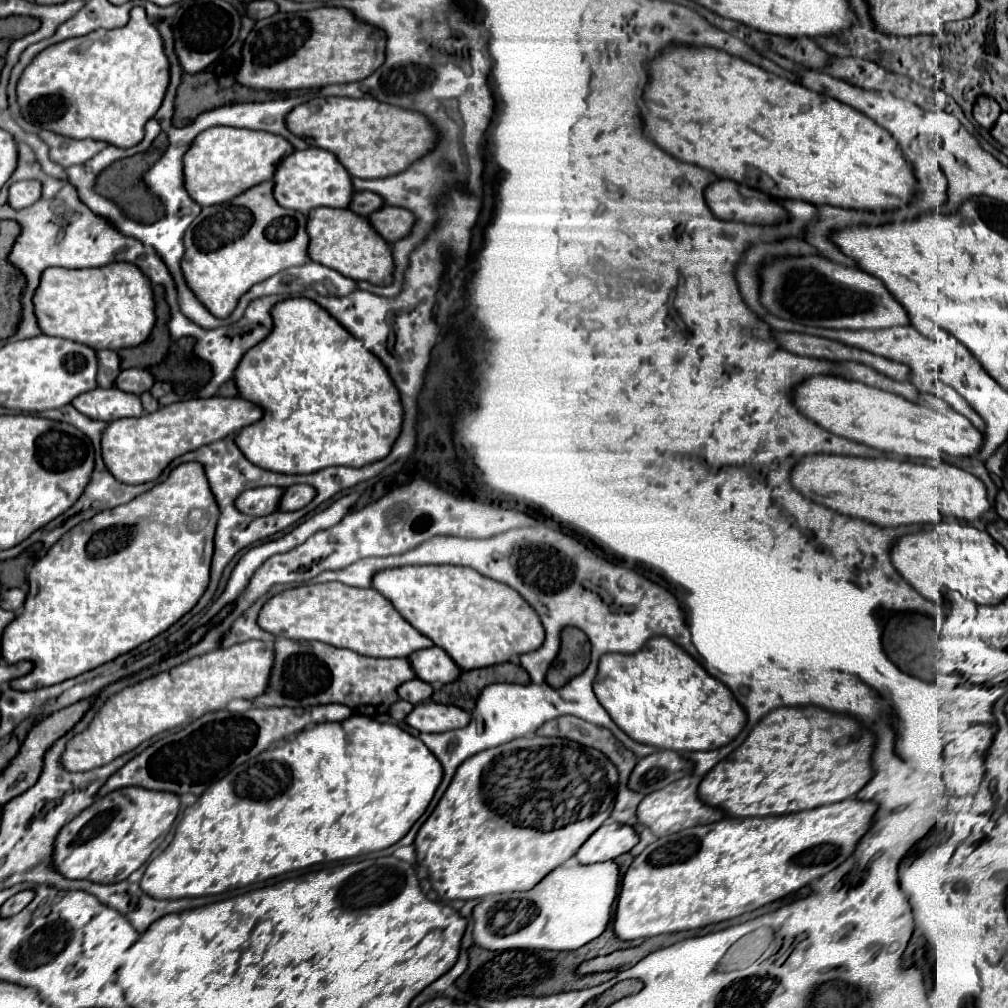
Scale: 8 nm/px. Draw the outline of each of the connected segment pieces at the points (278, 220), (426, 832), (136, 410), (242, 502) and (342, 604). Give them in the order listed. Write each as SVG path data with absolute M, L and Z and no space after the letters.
M265 180L257 186L253 186L249 192L243 192L225 204L203 208L201 214L195 218L195 222L185 232L187 252L185 252L185 258L181 260L183 274L187 278L187 284L195 292L195 296L217 318L227 318L235 310L239 298L251 286L271 278L273 274L277 274L281 270L287 270L291 266L301 266L309 260L307 214L277 206L277 200L273 198L273 186L275 186L273 180Z
M517 738L467 758L443 798L415 836L417 862L429 870L441 900L473 900L503 892L531 890L551 870L571 858L609 818L617 792L615 764L595 748L565 738Z
M97 388L89 394L81 394L81 398L75 398L71 404L85 416L105 422L143 414L141 398L129 392L121 392L119 388Z
M279 486L245 490L237 498L237 508L249 516L269 516L269 514L277 512L283 492L285 492L285 488L279 488Z
M341 582L303 584L273 596L259 612L259 626L291 640L319 640L373 658L409 658L433 642L417 632L375 588L351 588Z

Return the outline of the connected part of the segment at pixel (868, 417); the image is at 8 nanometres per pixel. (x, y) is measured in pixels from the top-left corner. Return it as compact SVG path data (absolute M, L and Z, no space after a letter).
M809 378L801 390L797 390L797 408L825 430L849 438L853 442L893 452L911 458L939 458L941 452L933 452L933 446L949 456L975 456L981 452L983 434L951 406L933 410L913 404L897 394L875 390L861 382L849 382L845 378Z

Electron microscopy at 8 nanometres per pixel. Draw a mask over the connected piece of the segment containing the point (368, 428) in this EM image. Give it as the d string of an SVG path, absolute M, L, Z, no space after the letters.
M289 298L289 300L283 300L279 302L275 308L273 308L273 320L275 320L275 328L273 328L273 334L269 338L265 338L265 342L259 342L253 350L249 350L245 354L245 358L241 360L241 366L237 368L237 374L235 374L235 382L237 382L237 388L241 392L243 398L255 402L255 404L261 404L263 410L265 410L265 416L243 428L241 434L237 436L237 446L241 446L241 452L255 464L255 466L261 466L265 470L273 470L273 472L285 472L285 474L311 474L311 472L317 472L317 470L323 470L323 468L329 468L329 466L351 466L351 468L361 468L365 464L371 464L371 462L377 462L377 460L383 460L385 454L391 452L399 432L401 432L401 422L403 422L403 404L401 404L401 396L399 396L399 390L395 388L387 368L383 366L383 362L379 362L379 358L367 350L353 334L349 334L325 308L321 308L315 300L309 300L309 298Z

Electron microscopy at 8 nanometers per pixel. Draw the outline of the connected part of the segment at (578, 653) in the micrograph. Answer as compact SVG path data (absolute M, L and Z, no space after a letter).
M565 628L561 634L561 652L557 656L559 660L555 660L547 672L547 684L551 688L565 686L571 678L587 668L591 646L581 646L587 646L587 636L577 628Z

